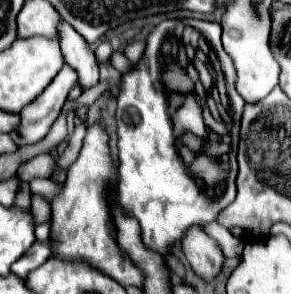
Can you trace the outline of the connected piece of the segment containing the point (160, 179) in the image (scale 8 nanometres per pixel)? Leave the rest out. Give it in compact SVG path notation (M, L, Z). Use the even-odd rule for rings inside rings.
M193 20L193 28L197 28L211 50L217 54L221 68L225 72L227 96L230 100L232 128L231 149L228 154L229 173L225 194L217 200L209 198L201 192L195 180L187 174L187 168L179 156L175 144L173 122L169 118L169 102L159 80L159 56L151 50L139 60L133 72L121 76L121 94L117 98L117 134L119 134L119 182L117 182L117 202L125 210L127 216L135 218L141 226L141 240L145 248L161 254L163 258L171 254L175 242L181 242L191 226L205 226L217 220L217 214L225 210L236 197L236 177L238 173L237 153L240 141L240 125L245 102L237 94L233 80L233 62L221 46L221 26L217 22Z

